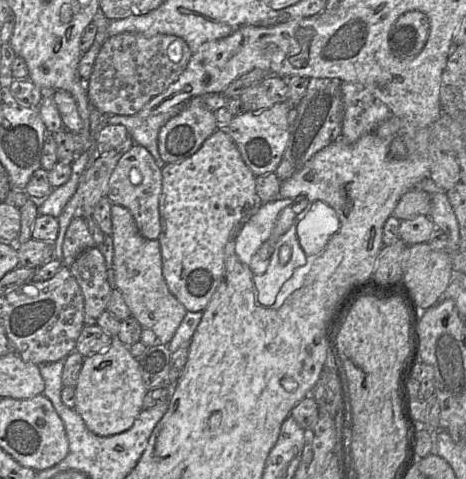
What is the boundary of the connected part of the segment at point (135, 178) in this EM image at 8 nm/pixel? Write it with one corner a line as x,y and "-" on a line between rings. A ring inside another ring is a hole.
134,144
117,163
108,184
107,198
112,204
125,207
132,214
137,228
142,236
146,239
157,239
161,232
161,221
159,214
159,200
162,191
162,169
160,169
150,152
140,146

